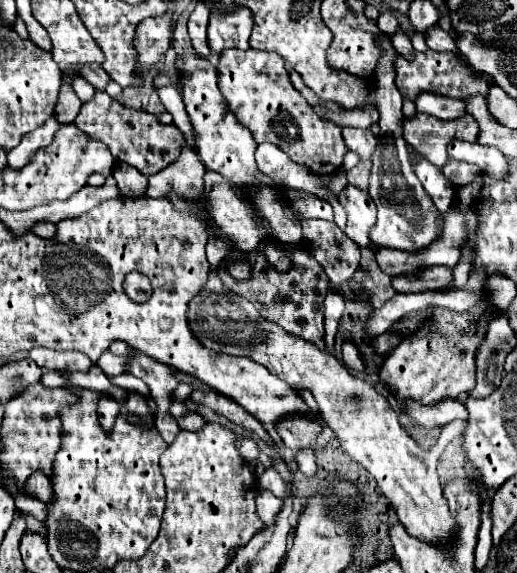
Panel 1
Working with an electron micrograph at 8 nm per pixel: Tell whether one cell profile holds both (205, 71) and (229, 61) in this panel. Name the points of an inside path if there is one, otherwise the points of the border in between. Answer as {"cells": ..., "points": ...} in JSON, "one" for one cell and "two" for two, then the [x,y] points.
{"cells":"two","points":[[216,62],[219,72],[218,86],[221,88],[221,93],[229,101],[229,107],[237,116],[238,122],[249,128],[254,137]]}

